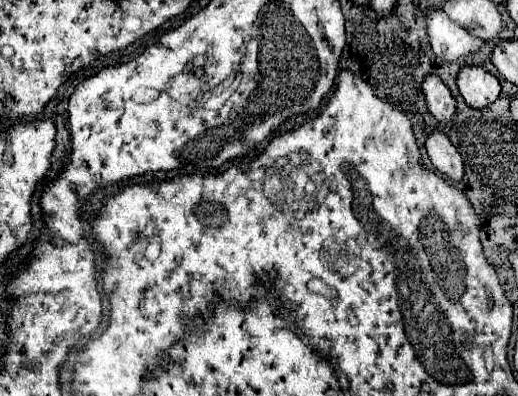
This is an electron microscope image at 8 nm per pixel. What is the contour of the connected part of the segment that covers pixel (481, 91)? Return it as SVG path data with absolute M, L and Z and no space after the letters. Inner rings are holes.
M465 66L459 72L457 86L459 86L459 92L465 98L465 102L477 110L487 108L501 94L499 80L493 74L489 74L487 70L475 68L475 66Z

